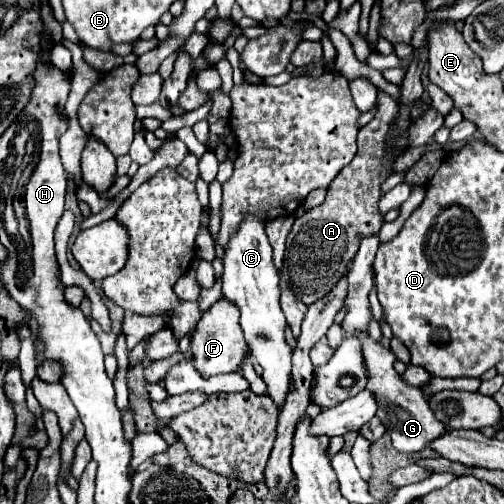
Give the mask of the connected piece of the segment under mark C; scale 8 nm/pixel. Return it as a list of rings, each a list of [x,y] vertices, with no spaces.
[[[247,216],[239,226],[237,234],[231,236],[231,242],[225,250],[223,258],[225,272],[223,280],[223,296],[233,302],[241,312],[241,328],[245,340],[249,344],[251,356],[261,364],[261,378],[267,384],[267,392],[277,406],[283,406],[283,398],[291,392],[291,346],[285,340],[287,320],[279,306],[279,272],[273,264],[273,248],[265,234],[265,224],[255,216]]]

